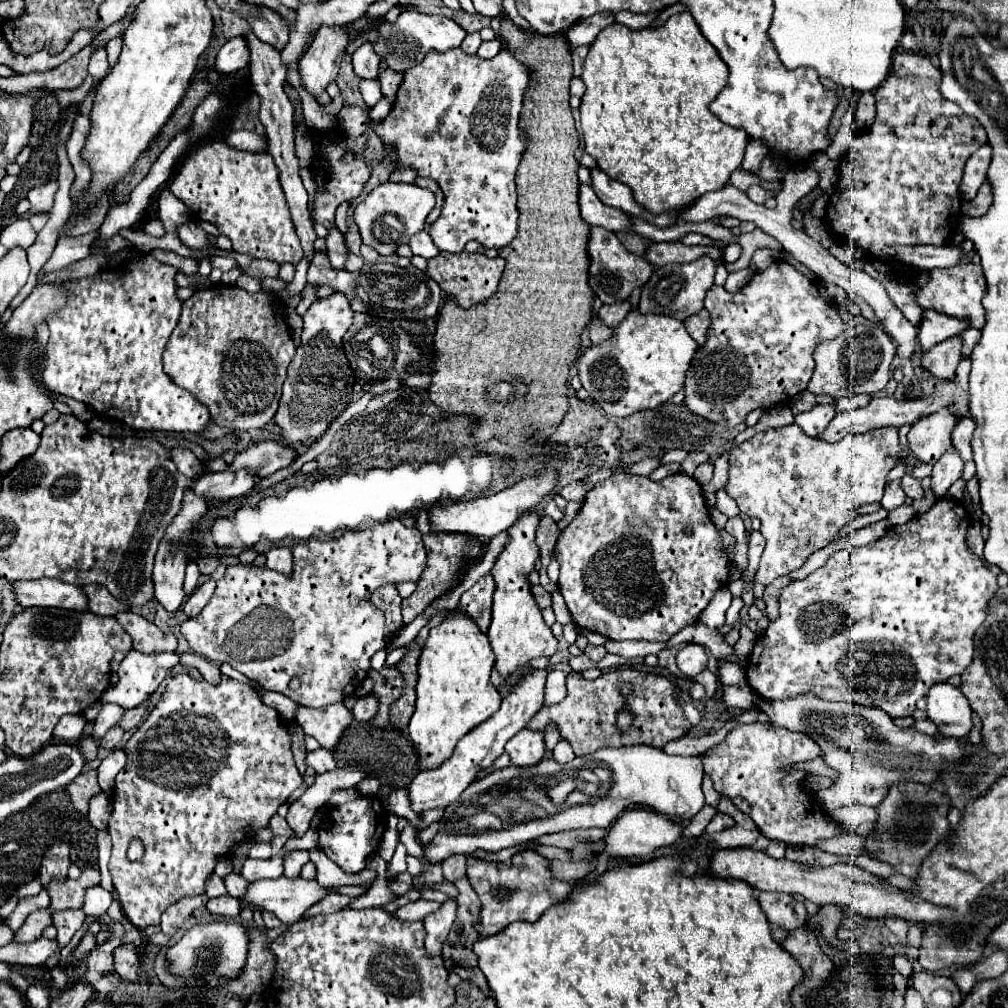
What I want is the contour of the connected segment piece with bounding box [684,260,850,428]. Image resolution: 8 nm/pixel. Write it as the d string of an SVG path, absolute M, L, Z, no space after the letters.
M772 262L770 270L754 274L754 278L736 294L726 292L722 286L712 286L706 296L706 310L710 312L712 326L706 344L696 350L684 382L684 404L702 418L722 426L738 426L746 414L756 408L770 408L788 402L806 390L814 368L814 350L824 340L832 340L850 328L832 302L824 302L818 286L786 262Z

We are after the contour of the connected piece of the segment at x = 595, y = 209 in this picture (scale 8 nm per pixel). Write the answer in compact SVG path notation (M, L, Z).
M580 184L578 204L580 204L580 216L590 226L600 226L600 228L606 228L610 232L620 232L620 230L632 232L628 216L616 208L602 204L600 198L596 198L596 194L592 192L592 188L588 184Z

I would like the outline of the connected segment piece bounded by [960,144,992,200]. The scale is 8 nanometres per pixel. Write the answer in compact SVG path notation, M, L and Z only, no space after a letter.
M984 144L968 158L966 168L964 168L964 178L960 182L960 194L964 200L972 200L978 194L980 186L986 182L990 156L992 156L992 150L988 144Z

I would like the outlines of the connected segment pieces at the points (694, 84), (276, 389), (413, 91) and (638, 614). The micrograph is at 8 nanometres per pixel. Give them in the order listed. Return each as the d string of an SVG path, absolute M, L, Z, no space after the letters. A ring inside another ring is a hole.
M680 12L676 16L672 16L664 26L654 28L654 30L630 30L622 24L612 24L608 28L604 28L598 38L594 40L594 44L590 46L590 52L586 56L584 62L584 72L582 72L582 80L586 84L586 94L582 96L582 104L580 104L580 122L582 122L582 130L584 130L584 150L596 158L596 164L614 180L624 182L626 186L630 186L634 200L648 210L650 214L664 214L664 212L680 212L684 208L688 208L696 198L700 198L706 192L712 190L720 190L728 184L730 174L740 168L742 158L744 158L744 148L748 144L748 136L744 136L744 132L740 132L738 128L728 128L724 122L716 120L716 116L712 116L712 112L708 110L708 104L718 96L720 88L724 88L726 80L728 80L728 66L720 60L718 52L708 44L708 40L702 36L702 32L696 28L696 22L688 16L688 12Z
M212 286L208 290L196 290L196 294L182 304L180 322L164 350L164 372L208 408L214 424L246 432L264 428L276 414L286 368L294 354L296 346L284 322L284 310L280 318L270 294L262 290L250 294L238 286Z
M460 48L428 52L416 68L404 74L394 108L380 122L372 120L372 130L384 148L394 150L394 170L412 168L418 176L434 178L444 192L444 206L438 220L430 226L430 236L440 252L460 254L468 240L478 240L484 248L504 248L518 226L516 210L516 168L526 152L528 138L520 130L522 98L530 82L530 72L512 52L502 50L490 60L468 56Z
M618 472L612 474L610 478L598 482L584 498L584 504L580 508L580 512L574 516L574 520L562 528L558 542L556 542L556 550L554 556L560 564L560 576L558 576L558 590L564 596L564 602L574 618L574 622L580 628L592 630L592 632L600 632L602 636L610 638L610 640L656 640L656 642L666 642L670 640L676 632L680 632L682 628L694 624L700 616L700 612L706 608L706 604L712 600L714 592L728 584L728 558L722 552L720 546L720 534L716 530L716 526L710 522L702 492L700 492L700 484L686 476L686 474L672 474L666 476L662 482L652 482L648 476L636 476L636 474L628 474L628 472ZM692 526L692 534L688 536L684 530Z

